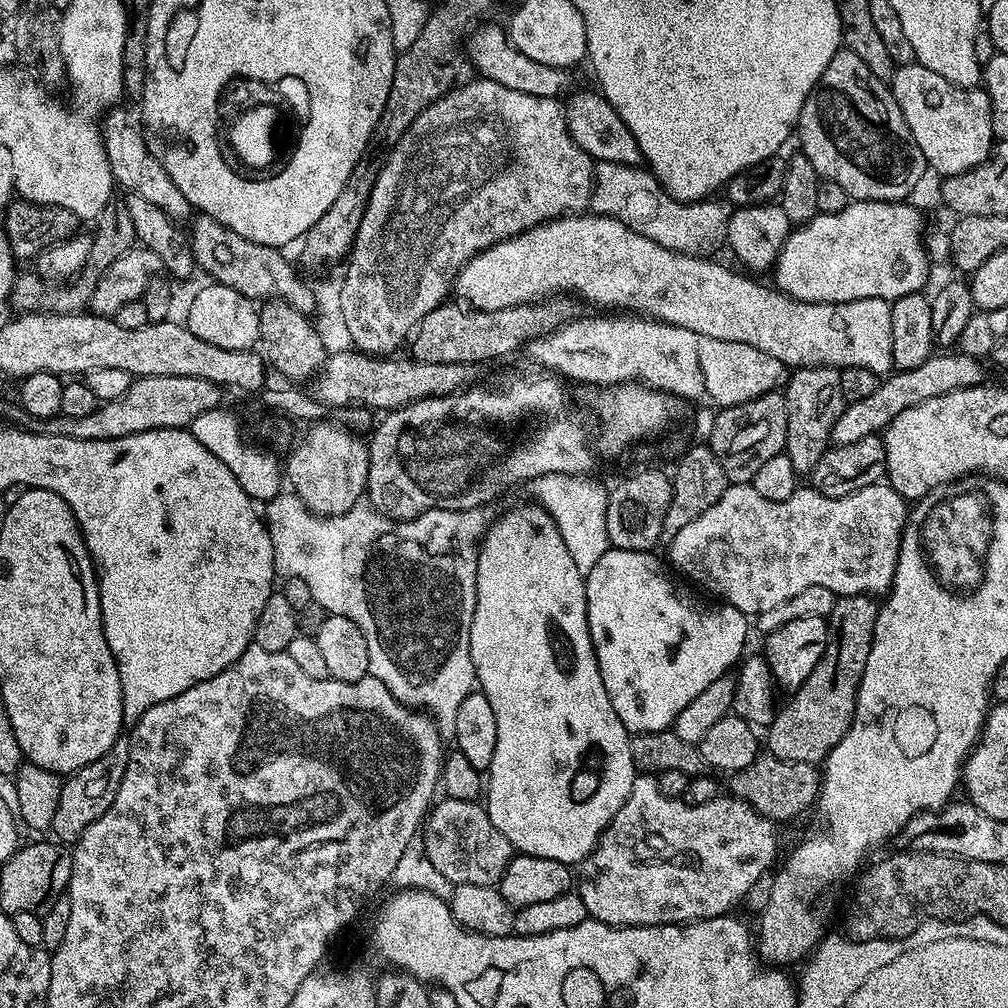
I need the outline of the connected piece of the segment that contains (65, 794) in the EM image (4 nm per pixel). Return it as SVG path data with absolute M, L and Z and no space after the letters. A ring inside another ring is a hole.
M121 734L114 742L114 746L110 746L106 754L102 754L102 758L90 762L90 766L82 766L64 780L62 794L58 798L58 808L54 810L54 822L50 829L51 835L56 835L57 837L53 837L61 845L75 845L80 835L98 818L102 818L110 802L114 802L114 794L118 794L118 786L122 786L122 778L126 774L130 754L128 742L129 737Z

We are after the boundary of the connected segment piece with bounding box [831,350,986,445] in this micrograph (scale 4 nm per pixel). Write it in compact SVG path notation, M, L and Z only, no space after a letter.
M944 350L926 358L922 366L914 366L914 370L893 371L887 378L879 381L874 394L867 395L865 399L859 399L858 402L845 407L838 422L834 422L831 443L833 445L849 444L858 442L858 438L883 433L888 424L894 422L894 418L898 418L902 410L910 410L910 406L930 402L930 398L938 398L954 390L981 387L985 383L984 366L986 366L984 360L975 360L958 350Z

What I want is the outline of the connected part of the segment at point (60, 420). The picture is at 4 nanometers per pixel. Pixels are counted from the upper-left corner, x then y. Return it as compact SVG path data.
M182 374L138 376L122 398L105 400L92 414L85 414L82 418L54 416L51 420L43 421L42 428L52 436L69 436L79 440L113 440L159 428L187 429L198 414L221 407L220 392L221 385L206 382L206 378L190 378Z

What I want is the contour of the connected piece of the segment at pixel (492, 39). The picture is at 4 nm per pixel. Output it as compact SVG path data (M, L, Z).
M481 23L480 27L466 41L466 56L477 68L479 75L485 80L498 82L498 86L506 86L510 90L522 90L522 94L534 94L538 98L560 98L573 91L573 73L566 68L542 66L542 62L534 62L534 58L526 58L522 50L518 50L508 39L508 33L496 24Z

